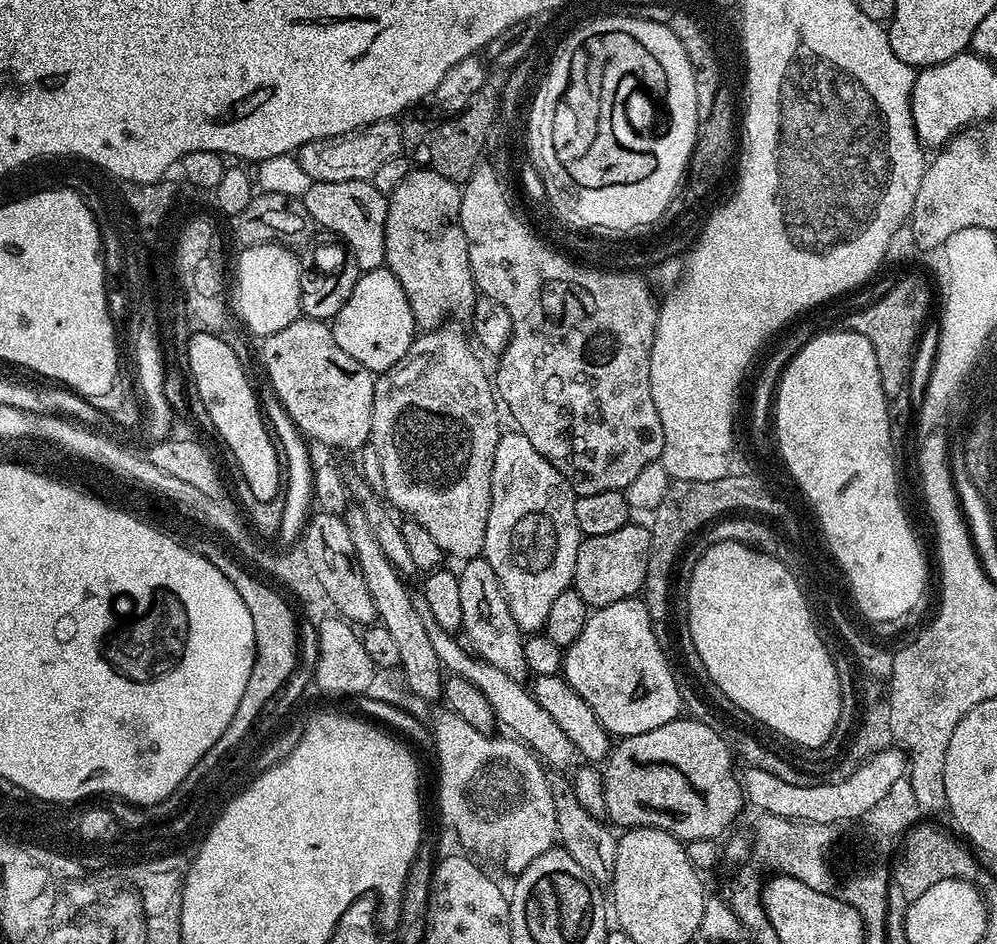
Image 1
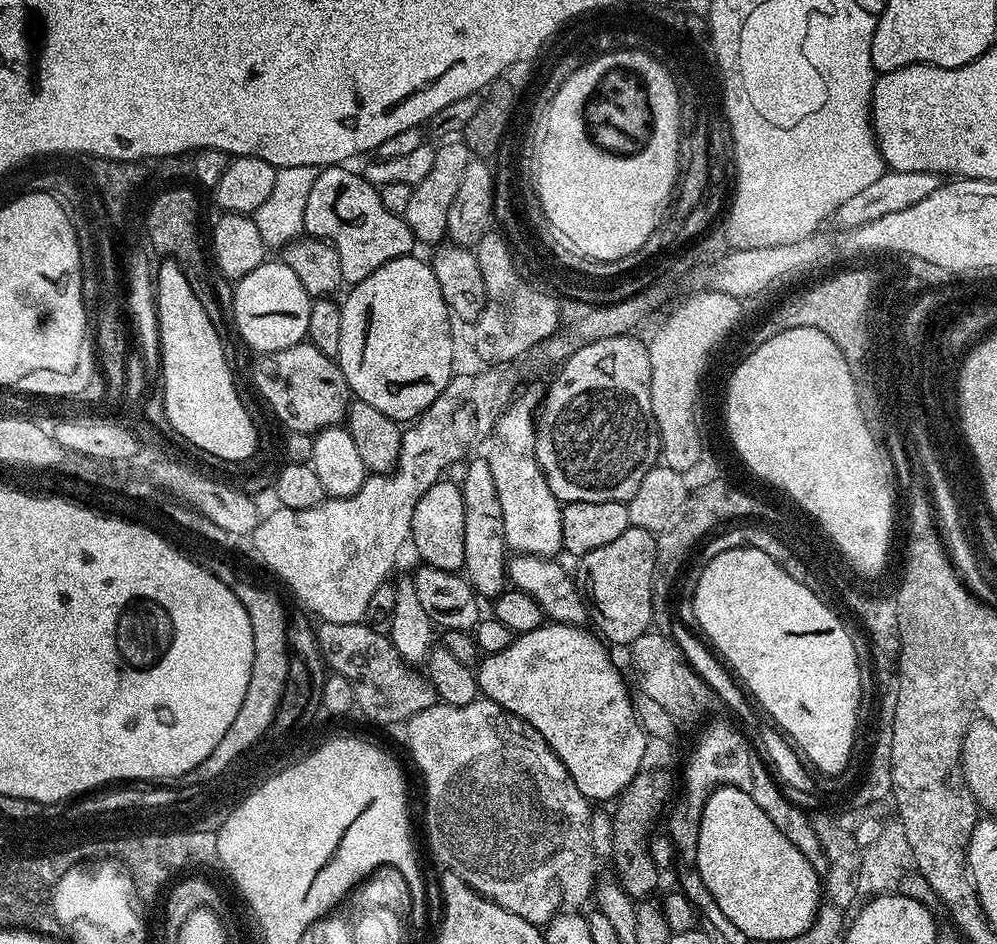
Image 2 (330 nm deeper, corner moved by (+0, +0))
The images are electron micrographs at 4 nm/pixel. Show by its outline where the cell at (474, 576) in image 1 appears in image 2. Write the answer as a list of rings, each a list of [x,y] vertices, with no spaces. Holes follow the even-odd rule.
[[[487,459],[471,460],[467,461],[469,464],[464,472],[464,480],[459,481],[466,510],[466,558],[462,572],[477,597],[495,598],[506,588],[506,557],[510,549],[504,541],[502,510],[498,506],[498,494],[494,490],[494,478]]]

